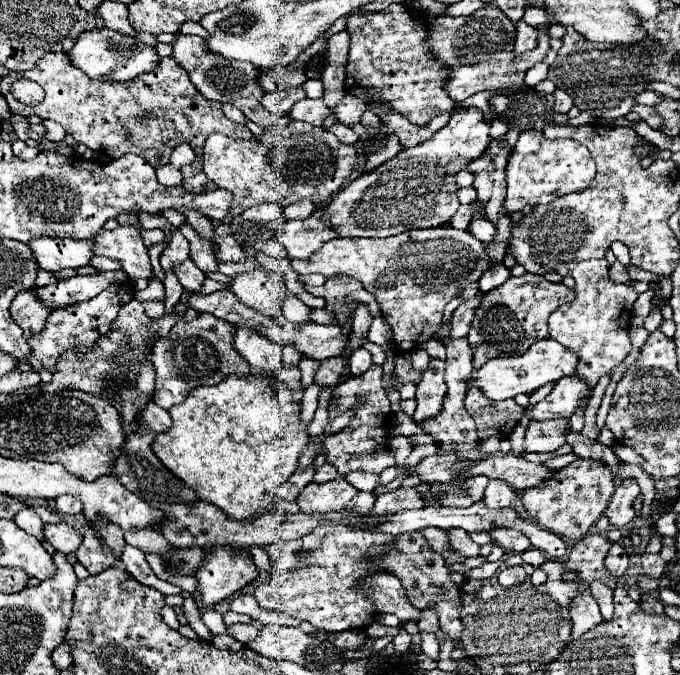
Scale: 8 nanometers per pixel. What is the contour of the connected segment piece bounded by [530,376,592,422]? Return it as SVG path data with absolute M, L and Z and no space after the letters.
M566 376L558 380L558 384L554 384L552 392L544 400L532 406L530 422L572 416L578 406L578 400L590 398L590 394L592 392L586 388L586 384L582 384L582 380L578 380L578 376Z

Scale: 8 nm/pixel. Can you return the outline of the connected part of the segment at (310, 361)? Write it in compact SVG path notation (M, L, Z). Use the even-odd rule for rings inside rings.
M302 356L300 358L300 370L302 370L302 386L306 388L306 386L310 386L312 382L314 382L314 374L318 372L318 360L314 360L314 358L310 358L310 356Z

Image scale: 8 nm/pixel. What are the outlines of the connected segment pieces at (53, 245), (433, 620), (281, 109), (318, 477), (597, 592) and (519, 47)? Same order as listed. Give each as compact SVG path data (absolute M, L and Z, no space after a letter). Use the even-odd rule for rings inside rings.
M36 236L28 242L32 256L40 270L58 272L64 268L80 268L90 262L92 240L70 240L70 238L48 238Z
M430 608L422 610L422 616L418 620L418 628L420 628L420 632L432 632L432 634L436 634L440 630L438 628L438 616L436 616L436 612L432 612Z
M298 86L298 88L278 90L278 92L266 92L266 94L262 96L260 104L262 104L268 112L272 112L272 114L276 114L276 116L288 116L292 104L296 104L296 102L302 100L302 98L306 98L306 94L304 94L304 90Z
M323 464L315 473L313 480L318 484L326 483L330 480L334 480L338 475L338 472L331 464Z
M592 584L590 586L590 592L594 594L598 606L600 606L600 612L602 612L602 620L608 622L612 620L614 616L614 604L612 604L612 590L604 584Z
M526 22L516 24L516 42L514 42L514 56L522 56L530 50L536 50L538 46L538 32L536 28L528 26Z

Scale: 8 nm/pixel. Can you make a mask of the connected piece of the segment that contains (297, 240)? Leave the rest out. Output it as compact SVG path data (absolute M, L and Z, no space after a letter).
M316 210L306 220L286 222L284 230L278 234L278 238L286 246L290 260L308 260L312 256L312 252L322 248L328 240L336 238L336 234L322 220L322 210Z

